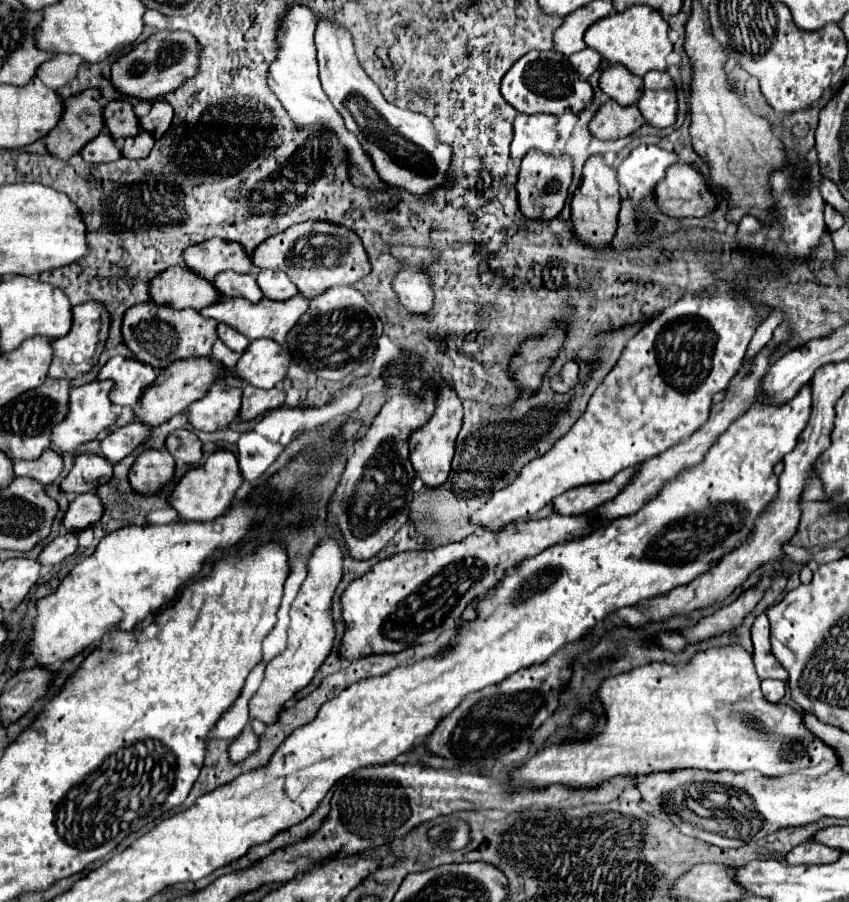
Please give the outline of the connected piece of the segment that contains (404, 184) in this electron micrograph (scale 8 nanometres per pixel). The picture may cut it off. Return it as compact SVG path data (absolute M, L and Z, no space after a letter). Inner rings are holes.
M319 21L315 31L319 77L323 91L345 119L345 125L359 139L361 147L373 161L377 175L391 187L401 187L413 195L429 195L447 181L451 165L451 147L437 141L431 121L407 109L393 107L385 101L377 85L359 67L351 35L329 21Z

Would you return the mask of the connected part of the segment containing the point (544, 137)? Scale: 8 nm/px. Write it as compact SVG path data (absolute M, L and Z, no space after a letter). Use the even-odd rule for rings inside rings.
M519 113L513 125L515 135L511 141L511 157L523 159L529 149L541 149L547 155L555 155L555 143L559 139L557 121L559 117L547 113Z

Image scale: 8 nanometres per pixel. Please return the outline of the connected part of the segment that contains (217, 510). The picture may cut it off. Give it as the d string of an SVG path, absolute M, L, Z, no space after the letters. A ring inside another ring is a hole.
M217 449L201 465L189 469L177 483L169 503L177 509L183 521L213 521L223 515L235 499L235 491L243 485L243 475L237 467L237 457L229 449Z

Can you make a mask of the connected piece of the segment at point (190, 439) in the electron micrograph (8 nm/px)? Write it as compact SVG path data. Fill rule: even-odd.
M177 429L167 437L165 445L167 445L167 451L183 463L195 465L201 461L201 441L193 431Z

